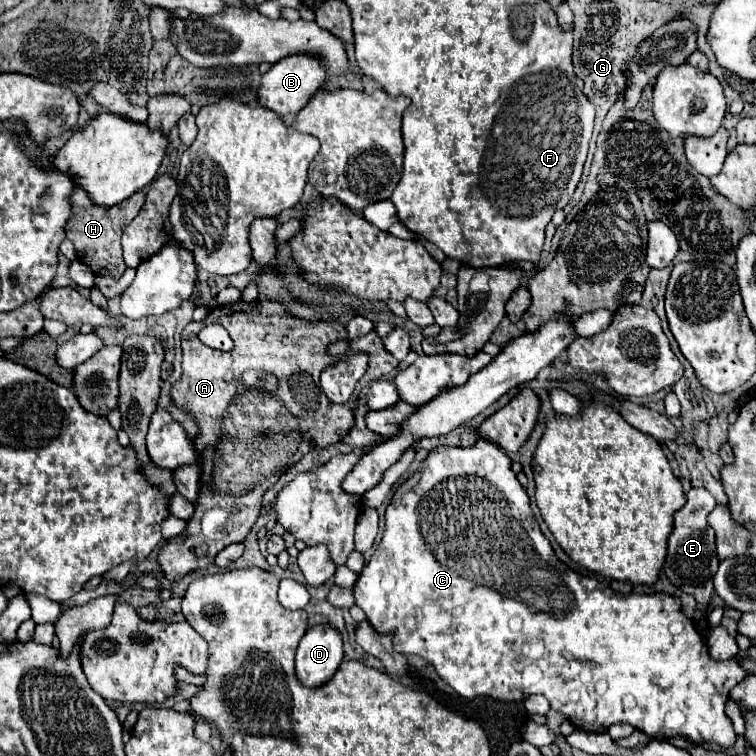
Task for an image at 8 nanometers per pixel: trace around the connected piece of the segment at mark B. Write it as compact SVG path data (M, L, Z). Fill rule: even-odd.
M292 54L286 56L282 62L276 62L260 80L258 96L260 104L274 110L278 116L284 114L296 114L310 102L310 98L324 86L326 82L326 64L320 62L314 54Z

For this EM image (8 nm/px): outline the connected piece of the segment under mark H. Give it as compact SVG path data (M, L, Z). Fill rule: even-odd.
M76 190L76 194L72 196L74 210L72 210L72 218L68 220L68 226L66 226L66 236L68 236L68 240L74 242L78 258L84 264L88 264L96 276L110 276L110 278L118 280L124 274L126 264L122 260L122 246L120 246L122 228L136 218L142 204L144 204L144 192L136 192L134 196L120 202L116 206L116 208L120 208L120 212L110 212L110 208L106 208L106 206L92 204L88 192L84 192L84 190Z

